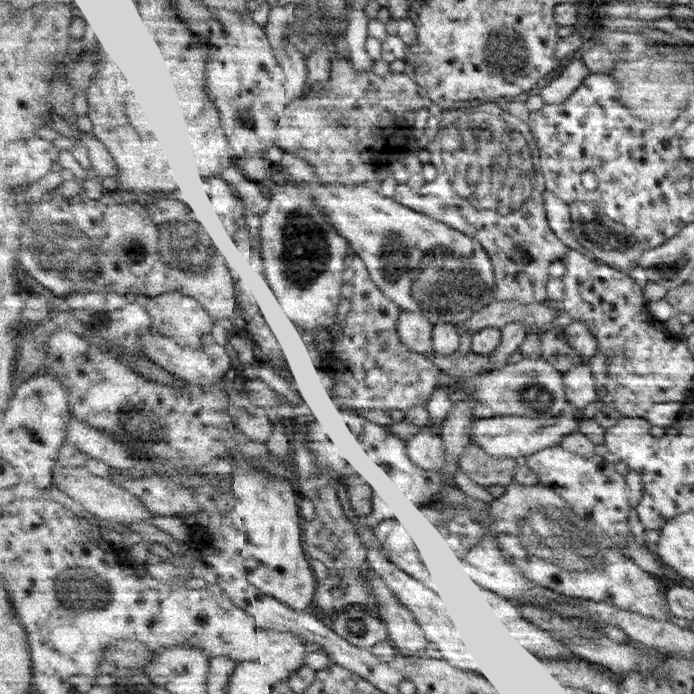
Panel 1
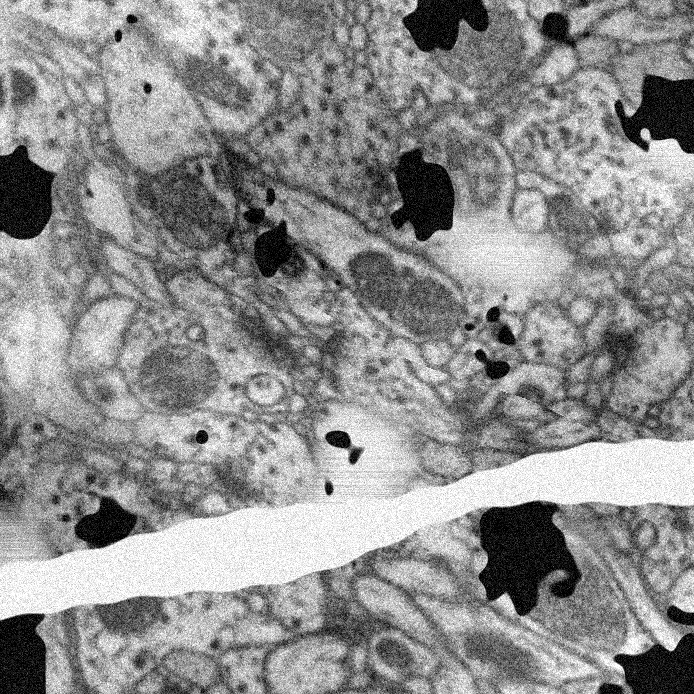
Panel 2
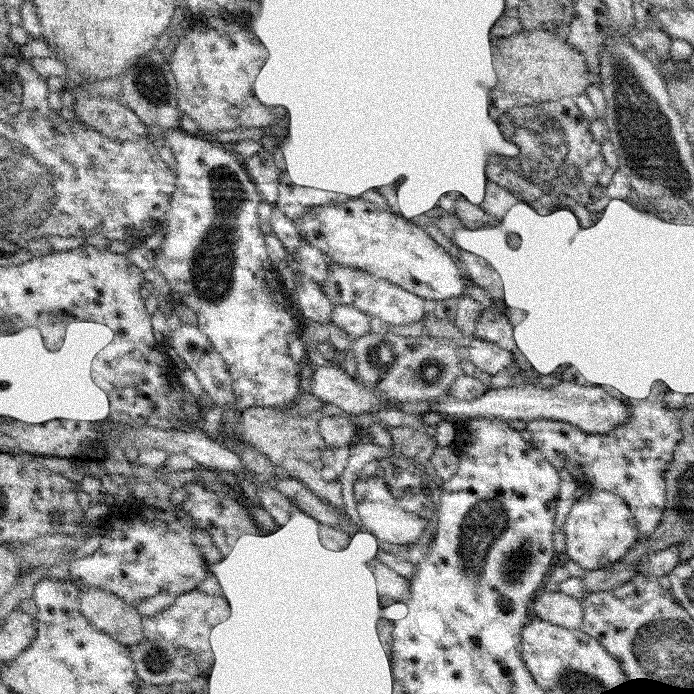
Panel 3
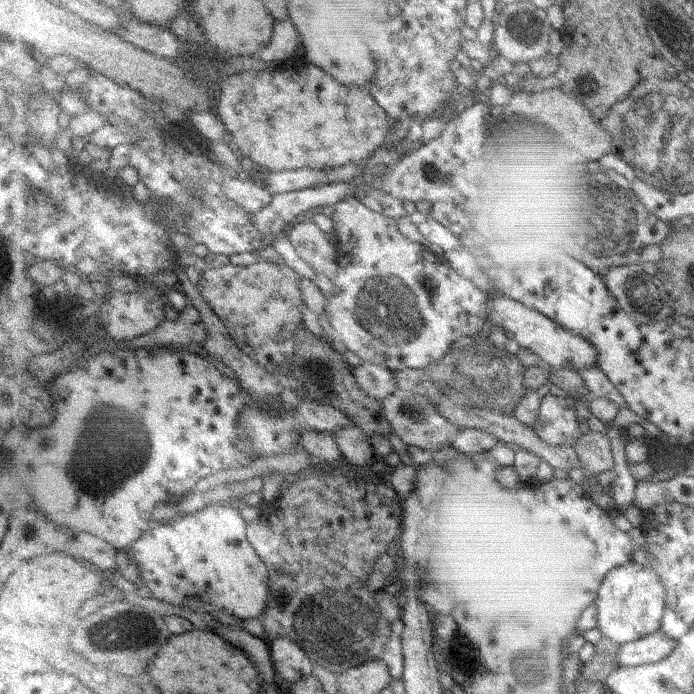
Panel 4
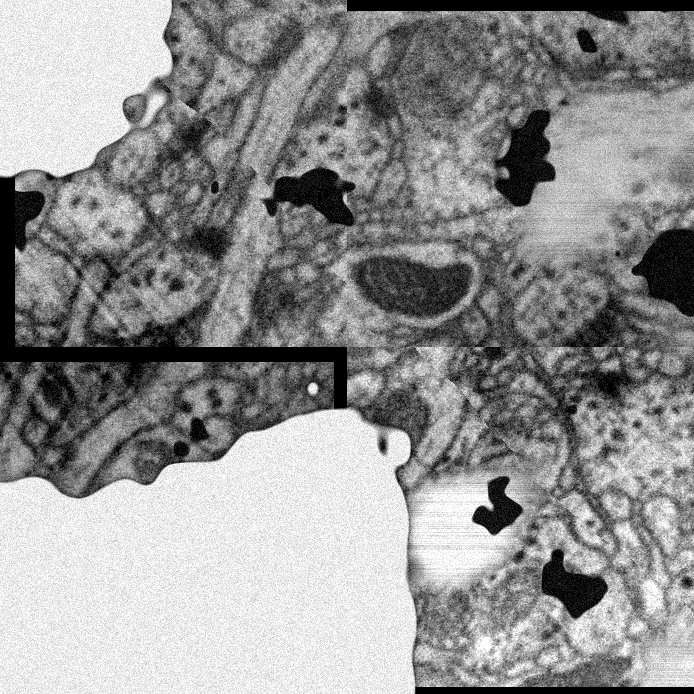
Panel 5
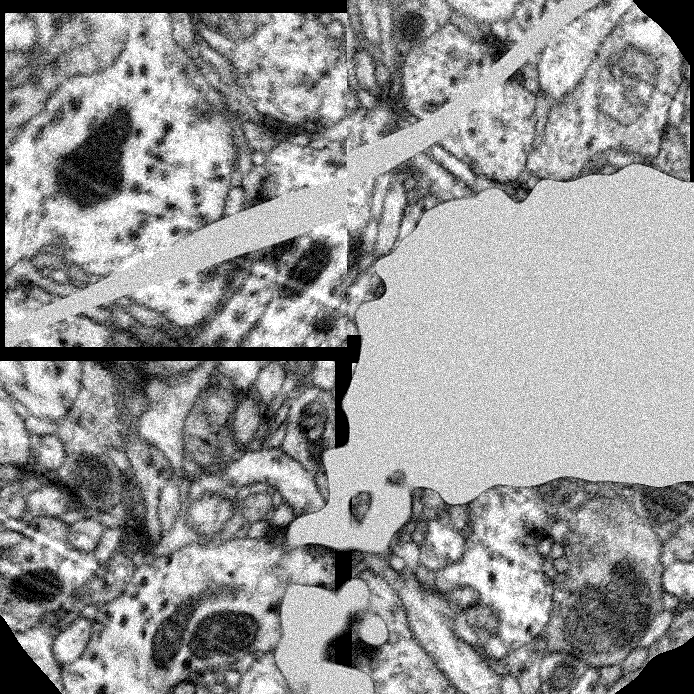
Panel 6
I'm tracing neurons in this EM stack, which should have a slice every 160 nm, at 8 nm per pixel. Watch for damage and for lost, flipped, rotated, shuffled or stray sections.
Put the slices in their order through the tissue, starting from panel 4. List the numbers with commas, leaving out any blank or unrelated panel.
4, 6, 3, 5, 1, 2

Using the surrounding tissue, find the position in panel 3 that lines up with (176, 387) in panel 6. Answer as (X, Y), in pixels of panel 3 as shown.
(253, 451)

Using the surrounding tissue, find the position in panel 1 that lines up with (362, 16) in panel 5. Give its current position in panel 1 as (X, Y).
(1, 331)

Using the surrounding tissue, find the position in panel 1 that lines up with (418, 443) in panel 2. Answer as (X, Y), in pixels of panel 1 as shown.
(418, 433)

